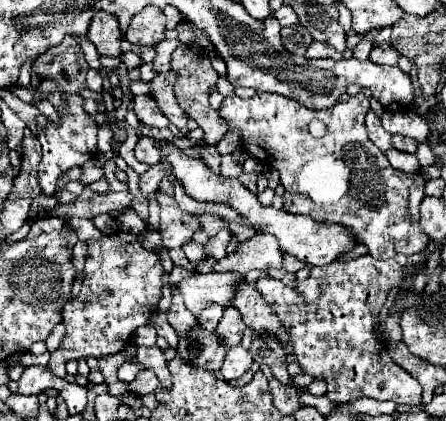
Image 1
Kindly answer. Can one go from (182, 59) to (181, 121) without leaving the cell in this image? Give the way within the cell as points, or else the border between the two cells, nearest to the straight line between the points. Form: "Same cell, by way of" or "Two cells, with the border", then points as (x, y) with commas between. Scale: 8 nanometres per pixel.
Two cells, with the border (171, 70), (176, 75), (173, 93), (175, 93), (181, 109), (187, 114), (188, 118)

